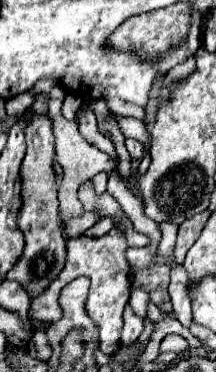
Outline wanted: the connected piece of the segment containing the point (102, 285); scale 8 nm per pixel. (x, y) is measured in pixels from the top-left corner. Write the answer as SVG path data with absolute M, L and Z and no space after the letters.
M114 227L110 229L106 235L102 237L78 237L68 241L68 259L66 259L66 267L60 273L60 277L48 287L48 291L44 291L44 295L40 295L32 305L30 305L30 315L36 319L42 319L46 323L56 323L62 317L62 309L58 305L58 295L60 289L64 285L68 285L72 279L86 275L90 277L92 285L90 285L90 297L86 301L86 309L88 315L94 319L94 323L100 329L100 347L102 353L112 355L118 349L120 343L120 331L122 331L122 311L130 299L130 263L126 259L126 249L128 243L124 239L124 229Z

